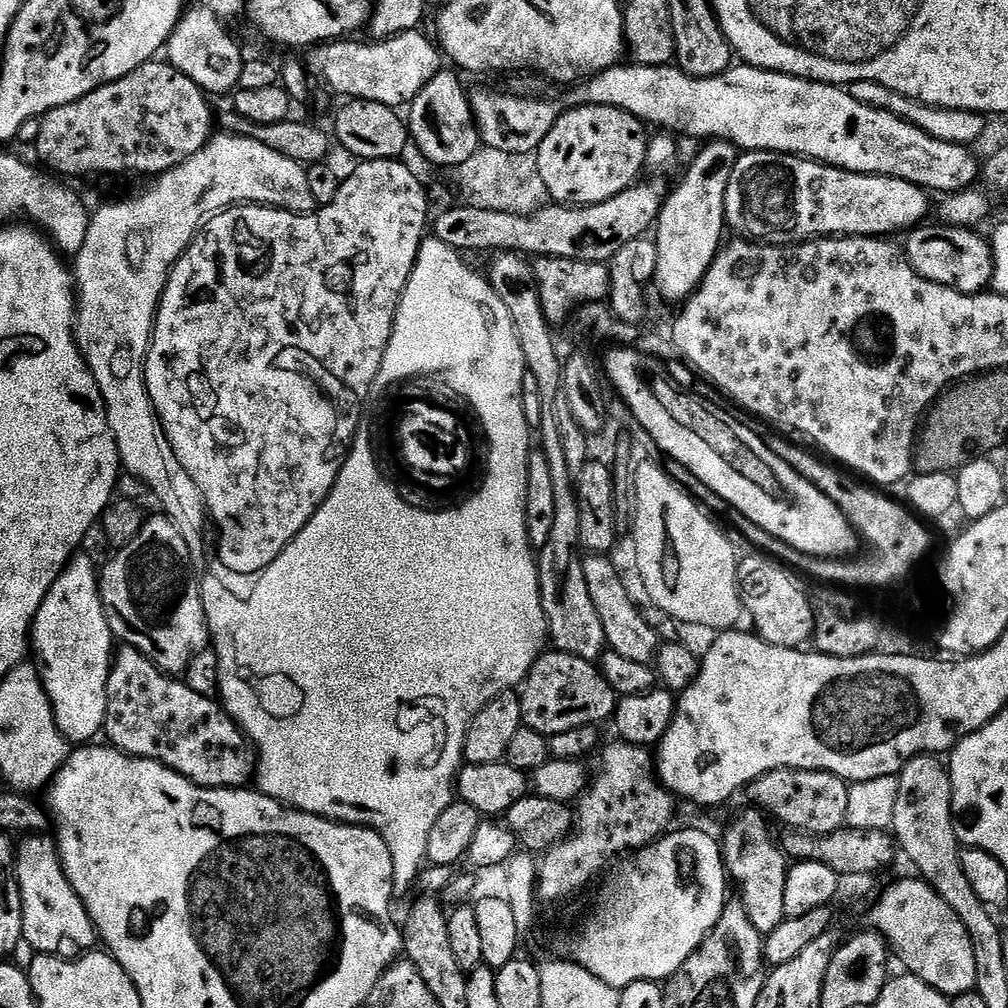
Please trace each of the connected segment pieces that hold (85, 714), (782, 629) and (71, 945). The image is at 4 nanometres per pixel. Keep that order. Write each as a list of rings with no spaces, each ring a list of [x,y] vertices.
[[[77,554],[69,560],[62,574],[50,586],[42,606],[38,606],[38,614],[32,623],[30,648],[36,657],[34,663],[40,674],[40,685],[46,690],[48,700],[52,704],[52,716],[56,720],[58,730],[65,740],[76,746],[84,746],[95,736],[99,737],[104,730],[104,719],[108,713],[108,673],[112,670],[114,659],[114,637],[104,603],[100,597],[100,572],[98,564],[88,556]]]
[[[752,554],[739,561],[740,603],[743,611],[752,619],[755,635],[779,648],[803,649],[813,639],[816,631],[816,608],[799,584],[797,573],[780,561],[763,554]]]
[[[37,834],[25,836],[15,845],[16,881],[22,898],[22,922],[24,935],[22,939],[38,954],[75,958],[98,944],[96,928],[92,925],[90,914],[78,898],[74,886],[64,873],[60,864],[60,853],[56,851],[56,841],[51,835]]]

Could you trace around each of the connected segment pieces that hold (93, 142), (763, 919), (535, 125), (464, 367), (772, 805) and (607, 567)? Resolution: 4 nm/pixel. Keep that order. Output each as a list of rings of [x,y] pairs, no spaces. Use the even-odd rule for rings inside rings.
[[[149,62],[138,66],[138,70],[114,82],[103,84],[98,90],[78,98],[78,102],[58,106],[57,109],[52,109],[41,116],[38,138],[34,145],[34,151],[40,155],[39,163],[61,177],[152,176],[151,178],[156,178],[186,162],[194,154],[198,154],[198,150],[207,146],[214,135],[212,129],[214,112],[212,116],[212,108],[208,105],[210,97],[172,64],[156,63]]]
[[[751,810],[744,812],[732,828],[728,828],[722,835],[722,851],[724,866],[730,873],[731,879],[740,887],[739,899],[744,905],[750,922],[762,934],[778,930],[778,926],[785,920],[786,910],[786,878],[788,877],[789,861],[776,840],[768,833],[770,820],[763,811]]]
[[[476,88],[471,89],[470,99],[472,102],[472,113],[476,119],[476,129],[480,131],[480,138],[485,148],[493,148],[494,150],[503,150],[505,154],[533,154],[540,147],[540,143],[546,138],[546,134],[550,134],[550,130],[554,126],[554,122],[558,122],[562,111],[562,105],[556,100],[535,100],[532,96],[511,96],[508,92],[495,92],[492,88]]]
[[[425,238],[420,241],[418,258],[415,266],[412,267],[412,273],[408,279],[408,284],[404,288],[404,295],[400,297],[400,308],[396,311],[396,327],[392,330],[392,337],[388,343],[388,349],[384,352],[383,364],[380,367],[380,373],[376,375],[376,384],[379,385],[375,393],[376,401],[372,404],[372,413],[367,413],[363,421],[362,430],[357,431],[356,439],[353,440],[351,449],[345,459],[342,470],[336,479],[336,485],[332,492],[324,500],[324,505],[317,508],[312,515],[312,523],[305,528],[303,533],[296,537],[295,541],[288,546],[288,550],[278,554],[278,558],[269,568],[264,569],[263,573],[255,577],[256,592],[249,594],[245,600],[239,600],[230,589],[224,588],[220,580],[204,580],[200,597],[204,603],[204,619],[210,633],[211,647],[216,649],[218,654],[218,682],[220,690],[218,693],[219,703],[225,712],[231,716],[234,723],[240,725],[241,732],[250,741],[255,755],[258,757],[256,770],[254,773],[255,783],[258,785],[258,791],[263,796],[269,796],[272,800],[279,800],[281,804],[298,808],[302,812],[309,812],[315,816],[322,816],[326,820],[335,820],[341,824],[350,824],[361,828],[373,828],[375,832],[384,839],[386,846],[390,850],[390,858],[394,862],[394,878],[392,879],[395,891],[408,892],[413,891],[414,885],[425,867],[428,855],[426,854],[426,842],[430,839],[430,830],[434,827],[434,822],[438,822],[442,810],[446,810],[454,802],[454,789],[456,787],[456,777],[460,775],[460,769],[464,764],[464,743],[468,728],[472,724],[472,719],[479,714],[485,706],[494,698],[498,698],[503,692],[516,690],[521,687],[528,676],[528,672],[534,667],[535,662],[545,651],[549,643],[548,619],[544,613],[544,607],[540,601],[542,595],[542,585],[540,582],[540,570],[538,567],[538,556],[534,551],[532,543],[528,540],[528,531],[526,530],[526,478],[528,477],[528,453],[534,448],[534,432],[529,428],[526,422],[526,413],[523,410],[523,376],[526,371],[524,363],[524,351],[519,342],[519,334],[516,333],[515,326],[512,324],[511,314],[507,312],[502,298],[495,292],[489,281],[479,276],[470,265],[467,264],[465,257],[457,252],[455,248],[446,246],[446,242],[435,238]],[[392,484],[412,484],[408,492],[416,496],[416,504],[420,508],[415,508],[412,504],[407,504],[398,493],[392,489]]]
[[[779,768],[759,776],[753,784],[747,785],[746,793],[753,800],[757,809],[763,810],[773,821],[781,820],[785,829],[793,833],[804,833],[810,836],[830,835],[847,825],[846,802],[849,785],[842,778],[822,770],[798,770],[797,768]]]
[[[588,554],[583,557],[586,587],[590,589],[590,599],[594,602],[594,610],[598,610],[598,618],[602,618],[602,630],[606,630],[608,648],[622,654],[622,658],[652,664],[661,646],[661,638],[657,632],[650,630],[650,626],[646,626],[642,609],[626,592],[621,569],[617,565],[615,568],[608,559],[604,554]]]

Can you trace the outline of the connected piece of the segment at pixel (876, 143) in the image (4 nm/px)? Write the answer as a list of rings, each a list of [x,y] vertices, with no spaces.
[[[621,62],[589,76],[565,92],[568,92],[564,96],[565,109],[610,106],[643,120],[645,125],[652,127],[653,124],[656,130],[697,136],[700,142],[731,140],[737,149],[744,152],[786,152],[790,156],[818,160],[822,164],[829,164],[831,168],[841,168],[847,172],[902,178],[932,194],[960,192],[963,188],[973,187],[982,172],[981,161],[972,157],[971,147],[942,142],[926,134],[926,130],[918,130],[918,126],[886,110],[858,102],[858,98],[851,96],[843,87],[823,84],[817,80],[804,80],[801,76],[787,76],[781,72],[767,72],[764,68],[754,68],[743,62],[718,76],[701,80],[688,76],[672,64],[646,66]]]

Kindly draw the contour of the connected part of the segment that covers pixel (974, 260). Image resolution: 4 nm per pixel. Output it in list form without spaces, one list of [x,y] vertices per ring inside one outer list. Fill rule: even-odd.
[[[917,226],[907,233],[908,260],[924,278],[950,286],[959,292],[983,292],[991,285],[994,274],[992,245],[971,228],[928,228]]]

